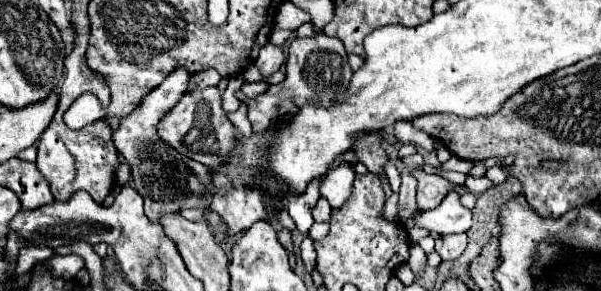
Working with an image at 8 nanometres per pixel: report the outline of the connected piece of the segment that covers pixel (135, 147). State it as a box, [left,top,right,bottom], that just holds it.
[114,67,214,221]

